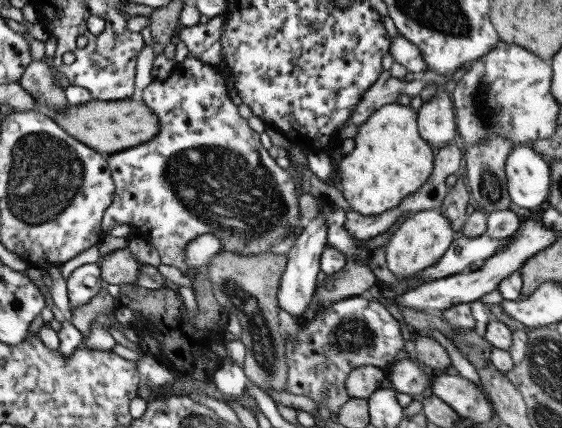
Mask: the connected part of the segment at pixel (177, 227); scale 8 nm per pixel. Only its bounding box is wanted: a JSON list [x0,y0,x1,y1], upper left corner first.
[101,56,305,279]

